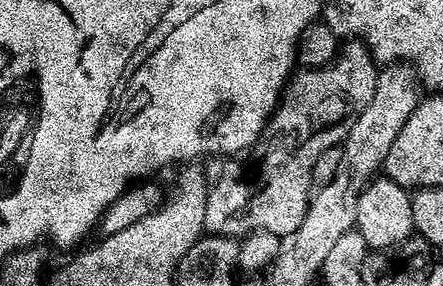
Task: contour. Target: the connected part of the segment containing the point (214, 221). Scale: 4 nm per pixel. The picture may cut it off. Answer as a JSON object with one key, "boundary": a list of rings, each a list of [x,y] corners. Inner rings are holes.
{"boundary":[[[347,40],[342,43],[341,49],[335,58],[326,66],[309,66],[299,68],[287,79],[279,105],[274,114],[267,120],[267,127],[259,136],[258,145],[253,152],[246,155],[247,166],[252,174],[246,178],[243,174],[223,174],[219,179],[214,179],[213,185],[207,191],[207,207],[203,229],[208,234],[230,235],[231,230],[252,232],[268,230],[280,236],[292,234],[293,231],[305,220],[305,212],[311,203],[313,183],[311,173],[313,164],[317,164],[317,156],[329,147],[336,145],[347,137],[348,123],[339,122],[343,117],[360,114],[373,100],[373,92],[377,88],[377,76],[380,67],[371,56],[367,45],[358,40]],[[315,118],[328,118],[335,122],[331,130],[319,130],[319,122]]]}

